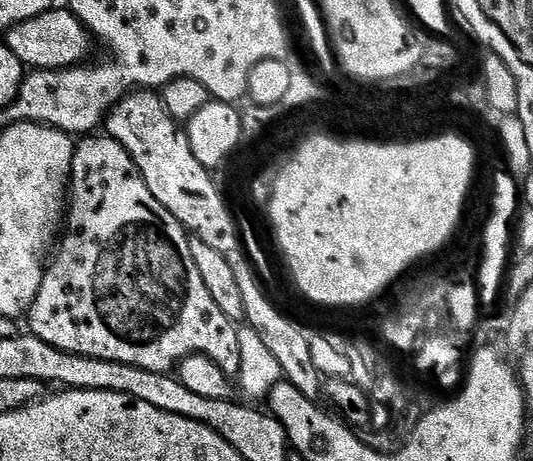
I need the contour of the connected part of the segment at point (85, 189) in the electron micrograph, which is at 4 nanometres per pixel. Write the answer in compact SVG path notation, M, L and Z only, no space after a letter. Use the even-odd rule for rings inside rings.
M106 134L84 135L73 154L65 231L46 265L41 290L37 290L37 298L25 317L26 323L31 323L30 335L62 352L132 364L154 372L170 373L187 356L208 356L228 377L238 377L239 328L213 302L193 263L190 244L187 229L153 198L153 190L145 186L141 170L137 170L123 147Z

